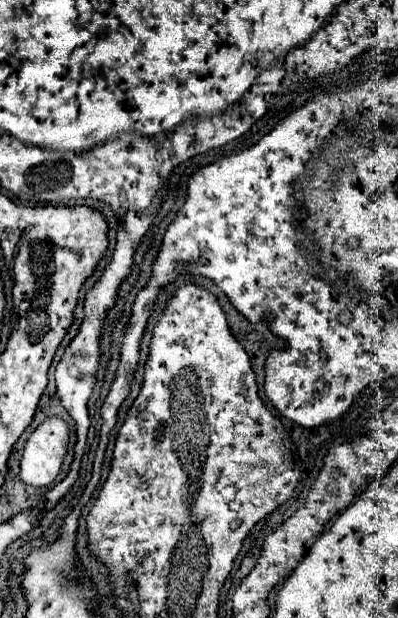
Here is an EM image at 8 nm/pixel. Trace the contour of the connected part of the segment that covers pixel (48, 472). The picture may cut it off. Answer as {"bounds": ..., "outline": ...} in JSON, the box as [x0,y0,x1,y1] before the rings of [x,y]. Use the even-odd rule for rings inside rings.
{"bounds":[19,416,69,488],"outline":[[[49,416],[27,438],[19,478],[31,488],[49,488],[57,482],[69,446],[69,424]]]}

